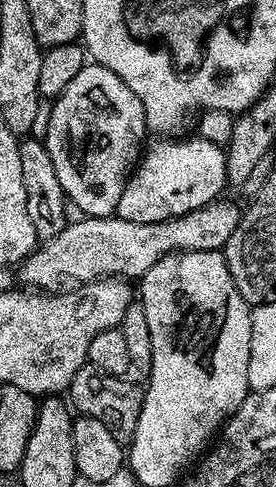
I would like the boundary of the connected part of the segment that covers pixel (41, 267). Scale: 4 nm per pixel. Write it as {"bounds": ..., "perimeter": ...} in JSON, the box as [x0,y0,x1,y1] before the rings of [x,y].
{"bounds":[21,199,243,295],"perimeter":[[[219,199],[206,204],[188,215],[172,217],[162,220],[160,223],[128,223],[128,219],[120,219],[116,215],[108,217],[87,217],[83,216],[82,221],[71,220],[51,241],[41,242],[34,252],[21,262],[23,286],[34,291],[45,291],[53,295],[69,290],[79,283],[88,281],[101,281],[107,277],[119,279],[140,279],[151,269],[161,258],[174,252],[186,252],[188,250],[212,250],[217,252],[231,238],[232,232],[236,231],[239,221],[242,218],[243,208],[227,199]]]}

